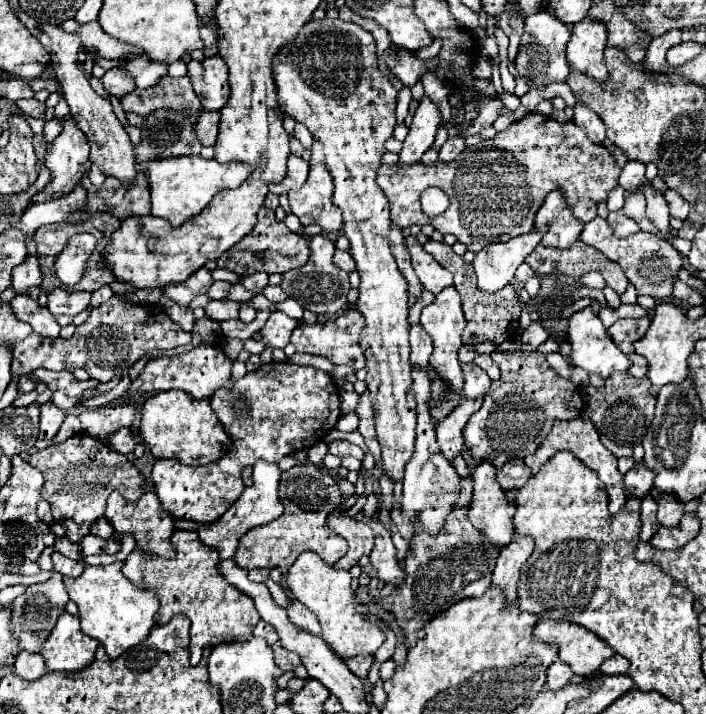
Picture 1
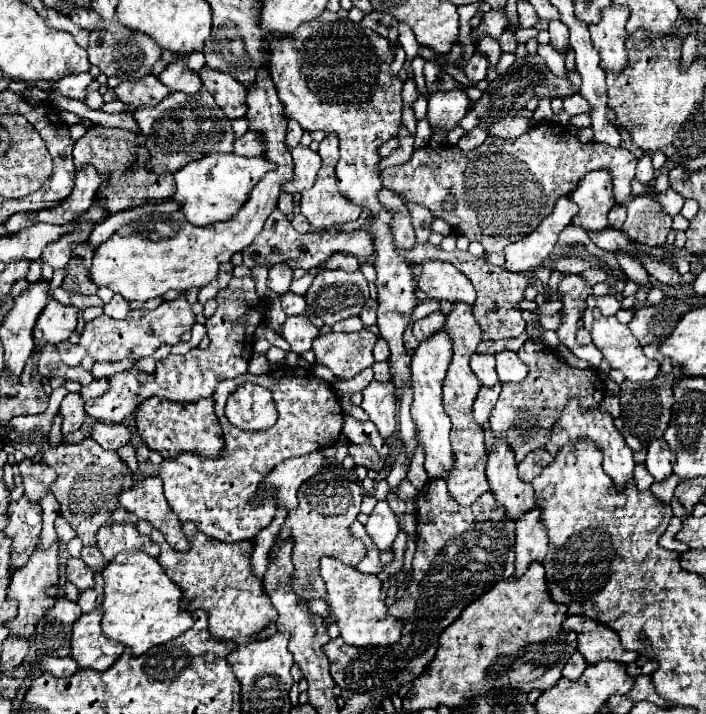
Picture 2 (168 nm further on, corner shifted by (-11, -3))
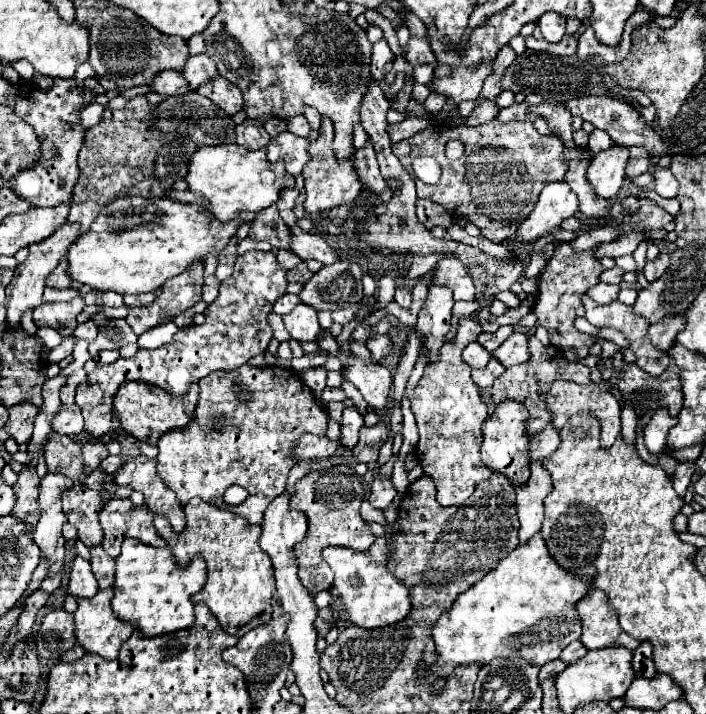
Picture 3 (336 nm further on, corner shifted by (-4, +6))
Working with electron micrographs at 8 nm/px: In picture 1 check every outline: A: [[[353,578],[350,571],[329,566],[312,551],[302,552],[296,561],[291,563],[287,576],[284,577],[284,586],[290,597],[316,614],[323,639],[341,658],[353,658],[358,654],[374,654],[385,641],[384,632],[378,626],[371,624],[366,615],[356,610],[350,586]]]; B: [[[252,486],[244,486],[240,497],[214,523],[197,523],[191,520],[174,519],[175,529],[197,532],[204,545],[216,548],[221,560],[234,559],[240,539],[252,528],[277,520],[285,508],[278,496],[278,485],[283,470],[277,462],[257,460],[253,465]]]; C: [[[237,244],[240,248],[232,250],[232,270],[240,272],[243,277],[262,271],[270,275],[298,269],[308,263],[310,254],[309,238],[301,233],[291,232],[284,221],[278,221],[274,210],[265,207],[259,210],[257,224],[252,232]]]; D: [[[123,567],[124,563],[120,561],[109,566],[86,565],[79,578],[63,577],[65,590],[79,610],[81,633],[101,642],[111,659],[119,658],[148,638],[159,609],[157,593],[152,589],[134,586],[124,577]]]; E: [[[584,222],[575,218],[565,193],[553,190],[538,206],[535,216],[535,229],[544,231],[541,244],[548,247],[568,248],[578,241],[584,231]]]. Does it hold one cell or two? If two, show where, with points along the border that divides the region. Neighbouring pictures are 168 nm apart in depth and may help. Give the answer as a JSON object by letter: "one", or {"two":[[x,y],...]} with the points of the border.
{"A":"one","B":"one","C":"one","D":"one","E":"one"}

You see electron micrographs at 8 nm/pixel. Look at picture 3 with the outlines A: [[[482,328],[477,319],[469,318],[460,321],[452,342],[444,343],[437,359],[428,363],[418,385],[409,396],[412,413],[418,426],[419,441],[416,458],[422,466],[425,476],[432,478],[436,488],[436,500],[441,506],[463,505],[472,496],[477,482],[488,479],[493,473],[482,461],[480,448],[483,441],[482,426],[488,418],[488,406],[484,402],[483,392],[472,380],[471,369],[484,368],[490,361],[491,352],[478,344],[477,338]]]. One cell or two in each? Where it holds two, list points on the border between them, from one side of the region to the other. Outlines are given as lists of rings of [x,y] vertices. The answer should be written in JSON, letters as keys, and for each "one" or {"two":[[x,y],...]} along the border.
{"A":{"two":[[476,341],[471,341],[461,352],[461,357],[471,368]]}}

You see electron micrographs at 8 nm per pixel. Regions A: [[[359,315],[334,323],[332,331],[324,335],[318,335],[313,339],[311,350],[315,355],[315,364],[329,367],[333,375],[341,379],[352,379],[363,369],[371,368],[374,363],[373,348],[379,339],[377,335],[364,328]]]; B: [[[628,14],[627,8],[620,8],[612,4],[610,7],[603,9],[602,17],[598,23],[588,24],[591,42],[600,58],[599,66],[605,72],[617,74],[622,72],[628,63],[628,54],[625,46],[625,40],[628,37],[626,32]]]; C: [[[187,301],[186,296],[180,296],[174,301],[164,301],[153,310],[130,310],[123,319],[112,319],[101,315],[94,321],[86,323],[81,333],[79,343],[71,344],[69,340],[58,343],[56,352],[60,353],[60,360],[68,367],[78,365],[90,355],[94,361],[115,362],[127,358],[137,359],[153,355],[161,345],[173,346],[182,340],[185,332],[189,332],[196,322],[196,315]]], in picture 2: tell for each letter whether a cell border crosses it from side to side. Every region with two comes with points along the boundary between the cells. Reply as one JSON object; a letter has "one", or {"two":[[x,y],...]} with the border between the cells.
{"A":{"two":[[363,328],[351,332],[332,331]]},"B":"one","C":"one"}

